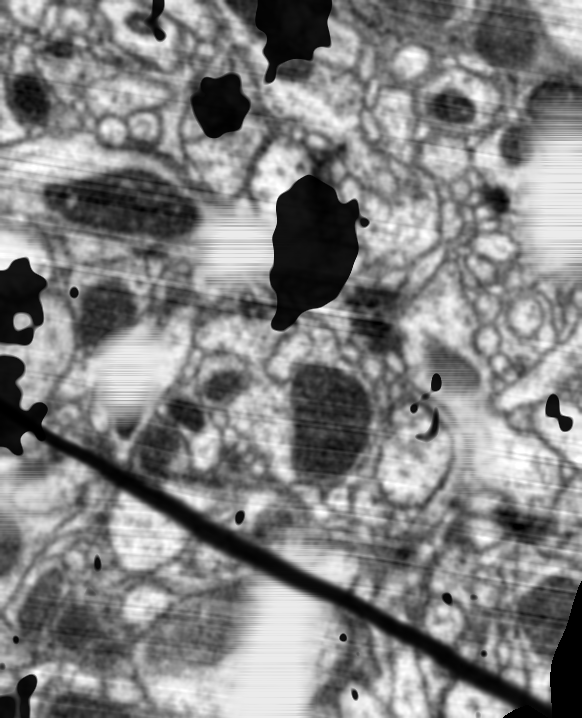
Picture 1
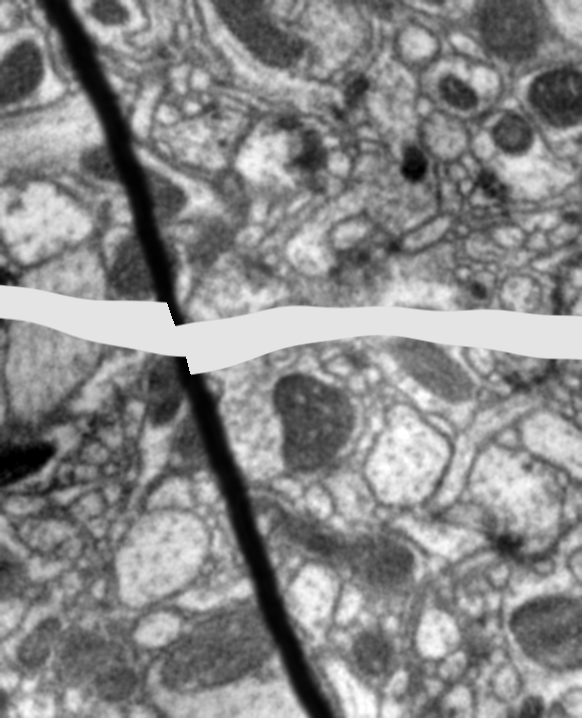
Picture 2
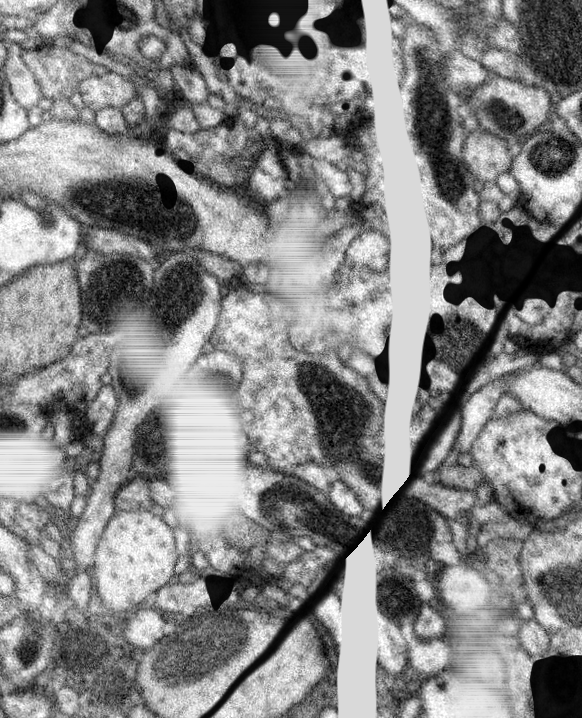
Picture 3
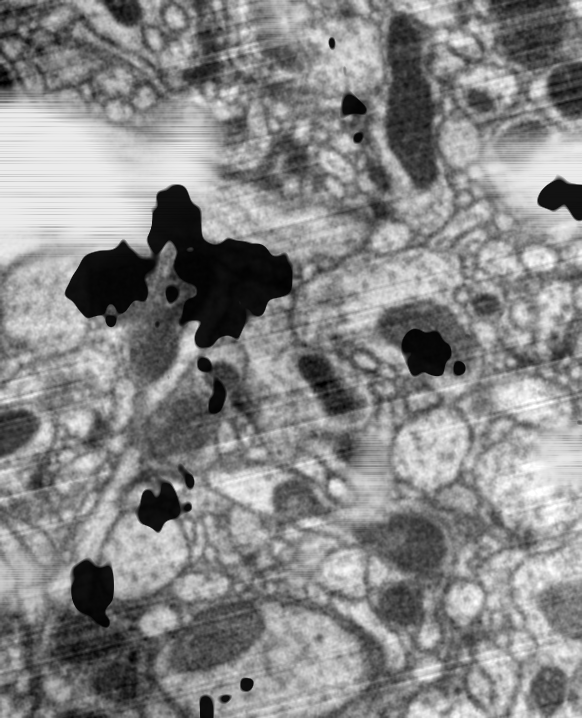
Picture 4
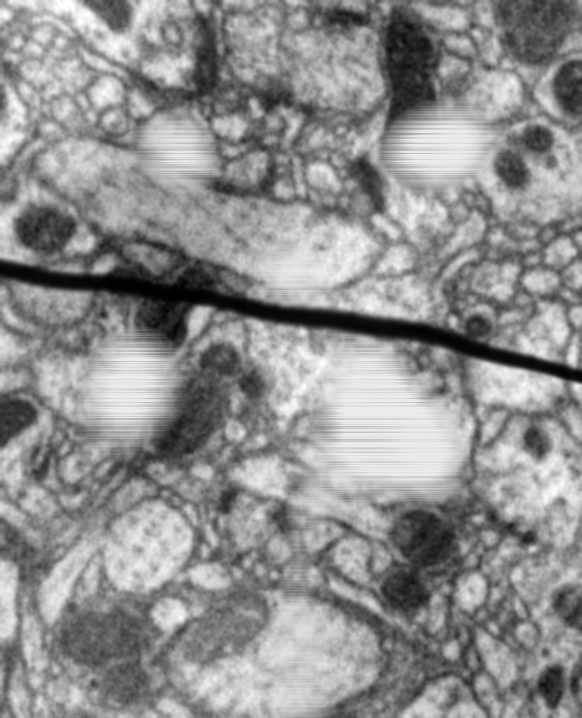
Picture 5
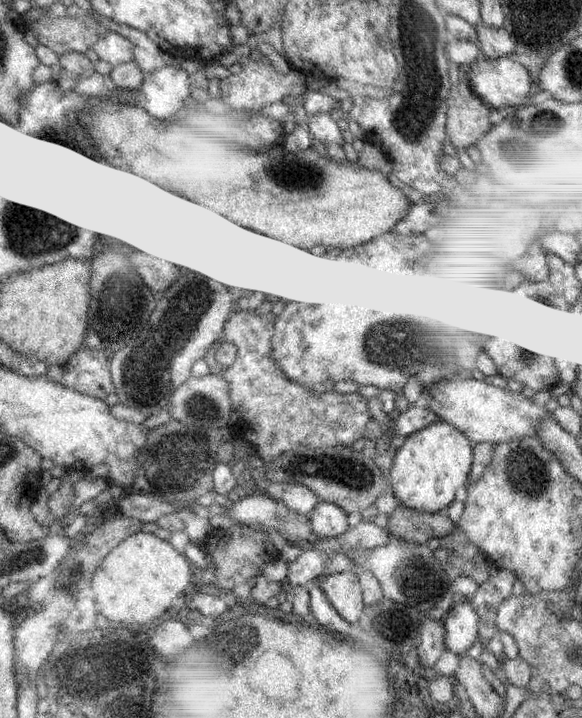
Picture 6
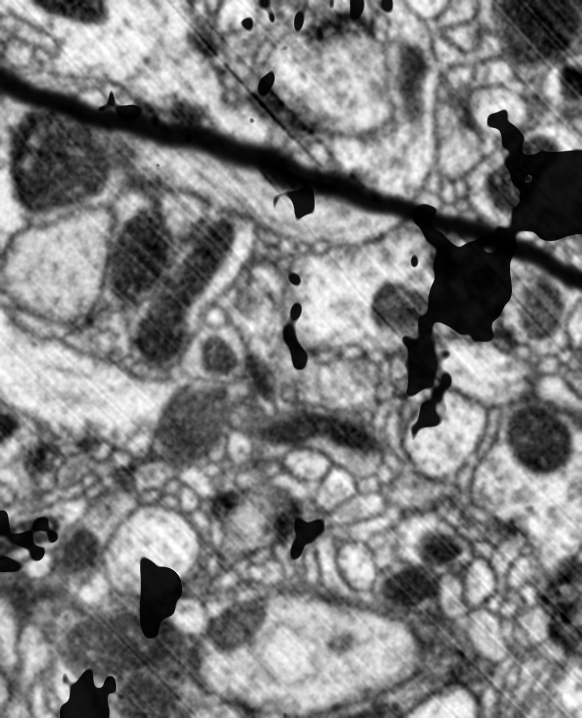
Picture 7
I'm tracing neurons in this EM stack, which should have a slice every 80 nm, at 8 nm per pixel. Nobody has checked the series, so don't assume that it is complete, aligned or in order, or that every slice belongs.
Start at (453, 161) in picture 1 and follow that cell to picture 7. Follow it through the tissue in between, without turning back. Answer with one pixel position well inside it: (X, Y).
(458, 142)

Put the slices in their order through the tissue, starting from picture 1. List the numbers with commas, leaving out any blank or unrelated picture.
1, 2, 3, 4, 5, 6, 7

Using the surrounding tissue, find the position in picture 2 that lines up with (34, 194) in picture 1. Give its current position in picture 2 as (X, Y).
(65, 158)

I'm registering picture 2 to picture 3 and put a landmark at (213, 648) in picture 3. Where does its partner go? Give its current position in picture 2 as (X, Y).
(248, 647)

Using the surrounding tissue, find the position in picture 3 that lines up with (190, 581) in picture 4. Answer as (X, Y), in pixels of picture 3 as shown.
(181, 587)

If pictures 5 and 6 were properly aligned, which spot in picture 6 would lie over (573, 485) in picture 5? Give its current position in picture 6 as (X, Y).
(563, 517)

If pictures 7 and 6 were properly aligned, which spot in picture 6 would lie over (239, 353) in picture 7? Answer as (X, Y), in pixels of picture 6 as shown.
(222, 402)

